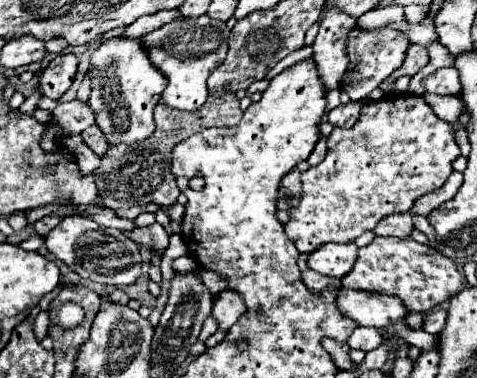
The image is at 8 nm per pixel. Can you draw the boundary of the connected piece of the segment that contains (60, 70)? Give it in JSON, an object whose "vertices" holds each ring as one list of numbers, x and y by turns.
{"vertices":[[67,53,57,55,39,79,39,93,49,99,59,99,71,87,75,71,77,71,75,55,67,55]]}

